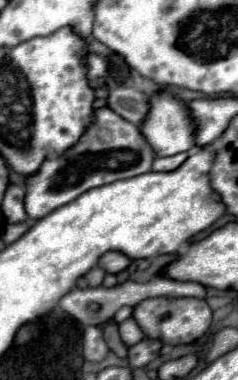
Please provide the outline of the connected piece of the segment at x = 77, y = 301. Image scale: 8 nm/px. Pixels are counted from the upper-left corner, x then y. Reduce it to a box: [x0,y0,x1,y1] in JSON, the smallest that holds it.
[60,277,206,325]

